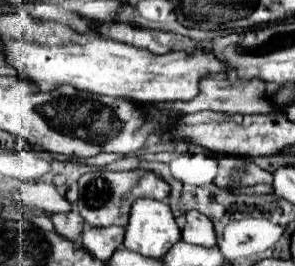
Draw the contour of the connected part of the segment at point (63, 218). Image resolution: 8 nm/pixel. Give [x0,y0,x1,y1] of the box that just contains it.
[51,210,85,242]

